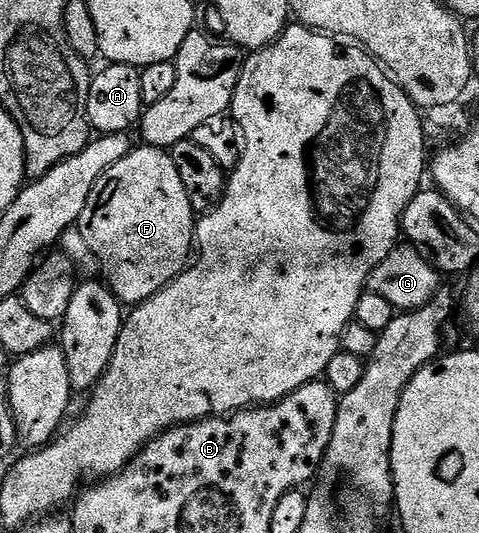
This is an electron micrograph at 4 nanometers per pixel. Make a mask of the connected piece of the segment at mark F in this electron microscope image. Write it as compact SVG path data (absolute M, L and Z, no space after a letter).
M149 146L141 147L135 147L124 158L120 158L120 162L116 162L116 166L112 166L98 179L76 225L84 234L84 242L88 242L90 253L93 254L97 267L102 267L103 274L101 273L101 275L104 277L105 283L126 306L142 304L148 298L155 296L162 288L168 287L181 272L186 271L196 248L196 213L192 202L188 202L188 190L184 190L184 182L180 182L180 173L176 171L176 162L172 162L169 151Z

